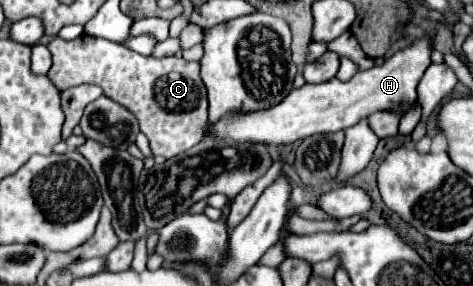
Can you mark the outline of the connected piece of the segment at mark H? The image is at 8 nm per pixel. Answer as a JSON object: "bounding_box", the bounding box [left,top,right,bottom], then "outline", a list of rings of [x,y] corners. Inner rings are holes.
{"bounding_box":[208,39,430,145],"outline":[[[424,39],[414,41],[410,47],[394,53],[382,65],[374,65],[372,69],[358,71],[350,81],[330,79],[318,85],[302,85],[294,89],[282,103],[276,107],[254,111],[254,113],[228,113],[208,131],[214,133],[216,139],[234,139],[234,141],[252,141],[266,145],[286,145],[298,139],[316,135],[316,133],[336,133],[344,131],[350,125],[370,117],[370,113],[394,109],[394,113],[406,115],[410,107],[418,101],[416,85],[430,65],[430,43]]]}

